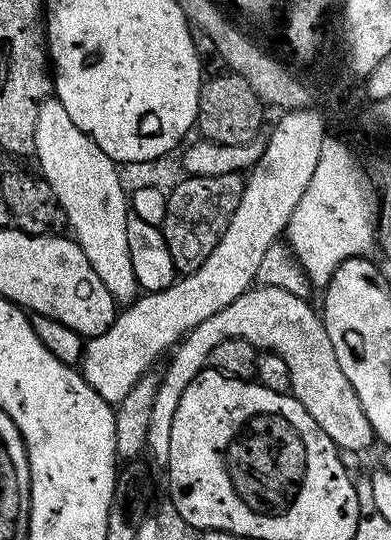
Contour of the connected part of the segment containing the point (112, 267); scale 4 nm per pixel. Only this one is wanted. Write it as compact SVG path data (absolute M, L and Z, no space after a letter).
M50 96L37 105L37 119L33 133L35 159L41 165L40 177L55 192L55 200L59 200L64 221L69 222L71 237L83 248L83 256L91 260L91 268L95 268L99 280L103 280L107 292L111 292L114 303L129 304L138 297L139 287L135 280L135 271L131 269L131 251L127 249L127 220L131 213L127 201L127 190L121 187L121 178L117 175L118 163L108 158L91 139L85 135L67 116L67 108L55 96Z

